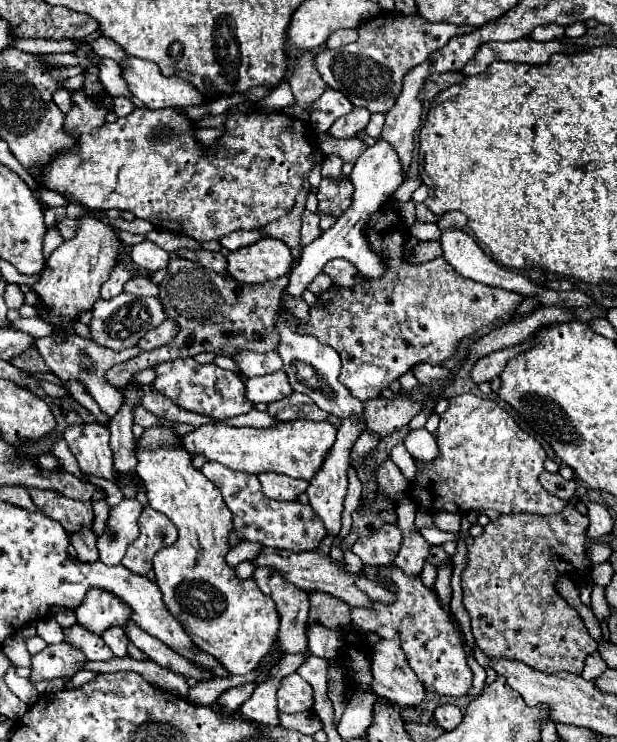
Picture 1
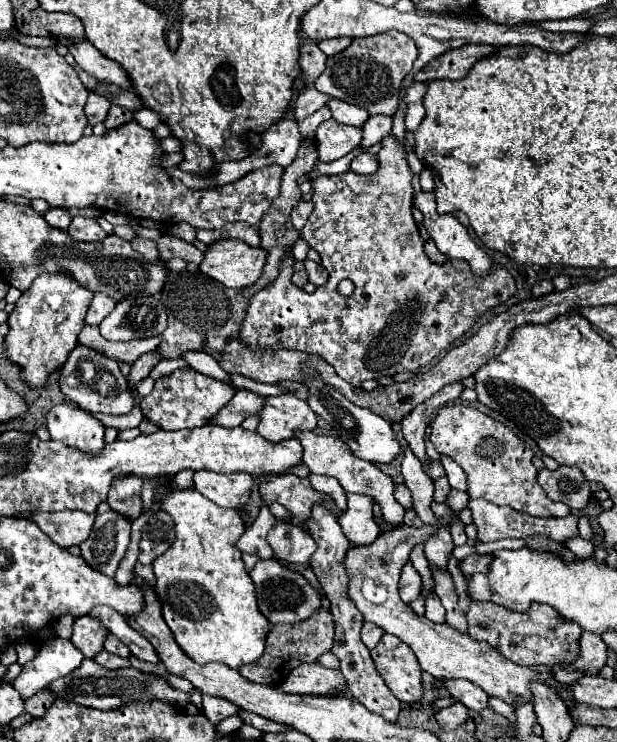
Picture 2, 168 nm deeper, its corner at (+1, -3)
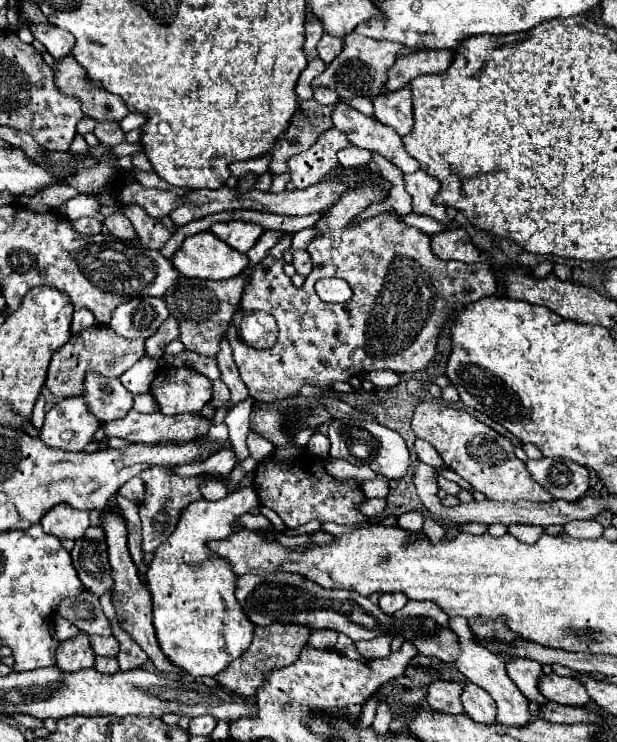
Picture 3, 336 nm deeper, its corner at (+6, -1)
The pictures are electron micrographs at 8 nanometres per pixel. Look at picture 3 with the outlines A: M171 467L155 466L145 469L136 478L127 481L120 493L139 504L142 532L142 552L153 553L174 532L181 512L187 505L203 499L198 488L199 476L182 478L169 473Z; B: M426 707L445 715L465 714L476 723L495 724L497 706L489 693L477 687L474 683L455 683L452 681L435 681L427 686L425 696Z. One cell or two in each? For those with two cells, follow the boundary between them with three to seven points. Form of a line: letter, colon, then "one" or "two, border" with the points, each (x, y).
A: two, border (139, 476), (144, 484), (144, 496), (138, 503)
B: two, border (464, 685), (459, 699), (465, 713)

